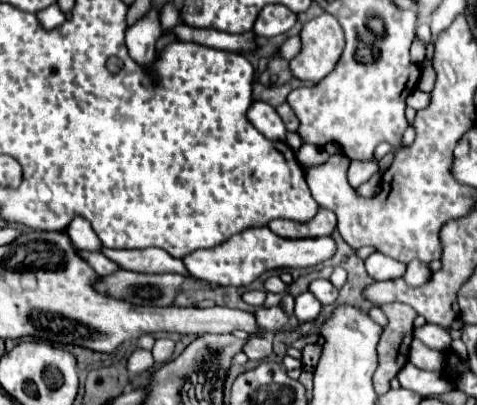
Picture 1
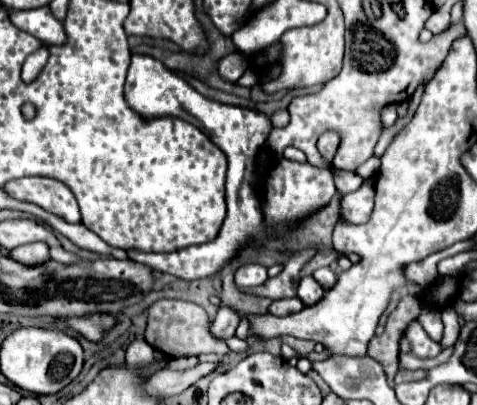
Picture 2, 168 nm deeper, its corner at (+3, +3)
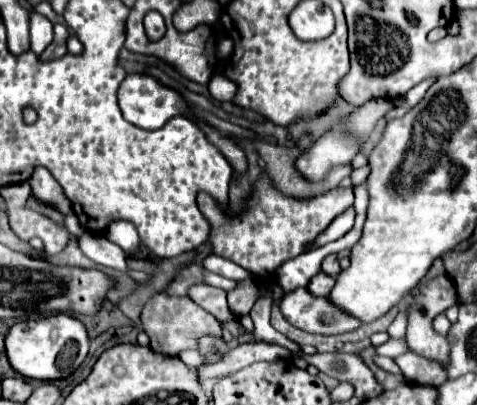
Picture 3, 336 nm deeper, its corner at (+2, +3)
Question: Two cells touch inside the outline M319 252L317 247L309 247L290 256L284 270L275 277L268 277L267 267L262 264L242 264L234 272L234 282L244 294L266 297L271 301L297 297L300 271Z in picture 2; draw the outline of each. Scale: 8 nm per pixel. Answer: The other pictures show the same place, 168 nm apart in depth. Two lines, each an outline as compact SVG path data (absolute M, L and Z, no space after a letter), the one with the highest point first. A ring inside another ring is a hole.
M317 247L303 249L295 256L290 256L284 264L284 270L275 277L267 278L261 287L240 288L239 290L246 295L266 297L271 301L297 297L297 286L301 280L300 271L319 252Z
M242 264L234 272L234 282L236 287L245 289L250 287L261 287L261 284L269 278L267 267L262 264Z

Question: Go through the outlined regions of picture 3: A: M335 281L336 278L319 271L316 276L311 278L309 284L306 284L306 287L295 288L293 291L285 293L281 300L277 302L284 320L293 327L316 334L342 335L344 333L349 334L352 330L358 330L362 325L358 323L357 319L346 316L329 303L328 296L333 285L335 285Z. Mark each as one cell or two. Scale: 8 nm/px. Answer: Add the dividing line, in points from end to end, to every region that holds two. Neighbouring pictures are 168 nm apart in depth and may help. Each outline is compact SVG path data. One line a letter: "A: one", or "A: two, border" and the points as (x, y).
A: two, border (306, 287), (313, 295), (327, 297)

